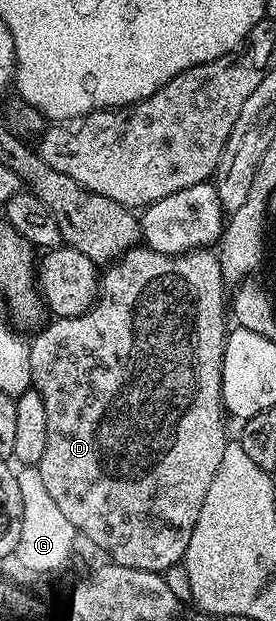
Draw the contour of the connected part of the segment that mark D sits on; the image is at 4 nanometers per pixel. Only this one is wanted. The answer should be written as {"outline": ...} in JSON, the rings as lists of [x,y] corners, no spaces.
{"outline":[[[137,245],[123,252],[101,272],[98,298],[90,310],[76,317],[55,318],[50,321],[54,323],[47,322],[35,334],[39,335],[29,340],[32,387],[40,393],[40,397],[44,397],[44,410],[48,416],[48,441],[44,457],[40,457],[36,464],[40,478],[49,495],[56,500],[58,508],[64,512],[64,517],[72,521],[75,532],[81,538],[83,535],[84,538],[91,539],[100,550],[107,551],[111,563],[119,563],[128,569],[165,573],[170,566],[183,562],[197,517],[203,508],[204,497],[211,488],[228,442],[227,420],[222,405],[222,354],[228,334],[227,297],[228,285],[222,278],[220,261],[213,250],[199,249],[185,251],[183,255],[165,255],[151,247]]]}

